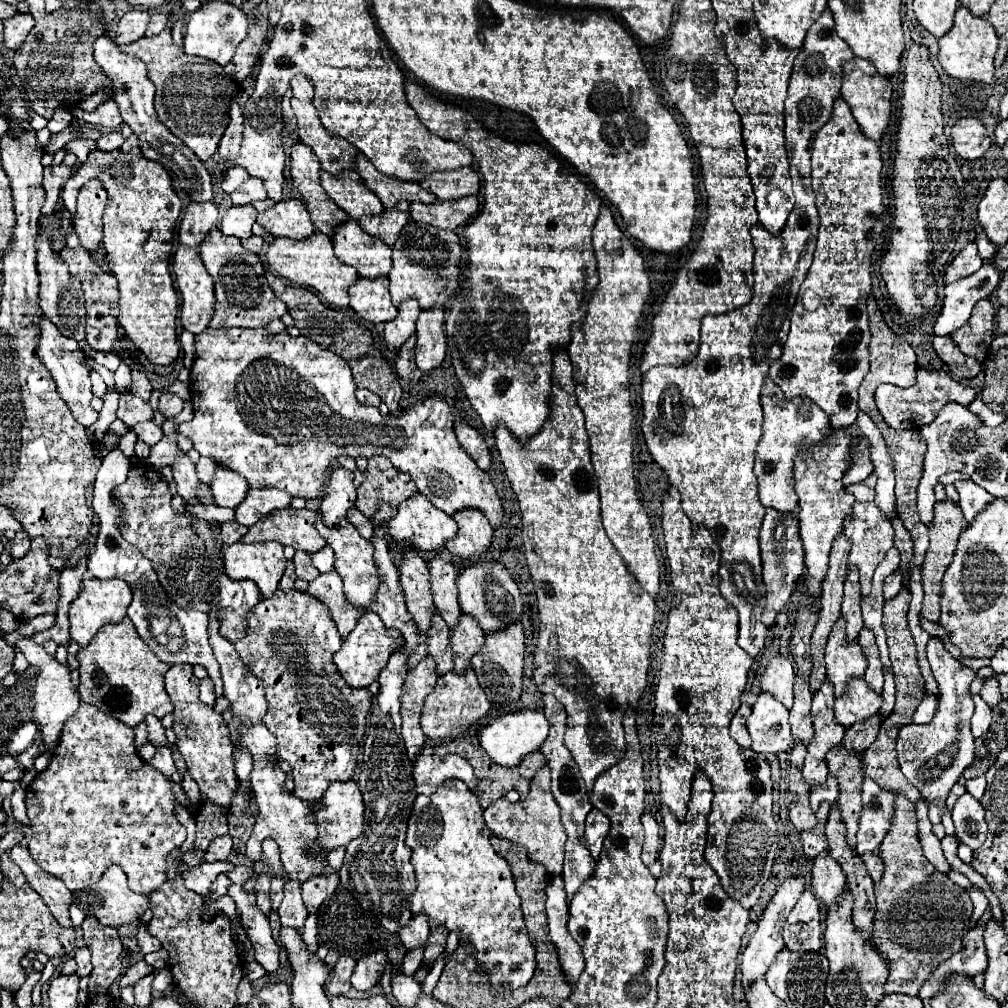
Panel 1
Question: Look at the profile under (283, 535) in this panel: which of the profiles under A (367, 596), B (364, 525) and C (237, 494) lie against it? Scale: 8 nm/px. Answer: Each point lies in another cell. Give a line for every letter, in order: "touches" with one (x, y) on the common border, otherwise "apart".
A: touches (318, 531)
B: apart
C: apart

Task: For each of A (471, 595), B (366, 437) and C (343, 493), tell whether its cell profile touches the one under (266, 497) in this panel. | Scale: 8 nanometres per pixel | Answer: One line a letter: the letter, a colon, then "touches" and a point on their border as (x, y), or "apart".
A: apart
B: touches (275, 489)
C: apart

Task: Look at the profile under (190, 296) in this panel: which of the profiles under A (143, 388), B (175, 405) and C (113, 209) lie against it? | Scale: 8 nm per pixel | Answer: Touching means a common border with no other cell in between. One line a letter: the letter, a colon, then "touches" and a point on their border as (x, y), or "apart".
A: apart
B: apart
C: touches (175, 285)

